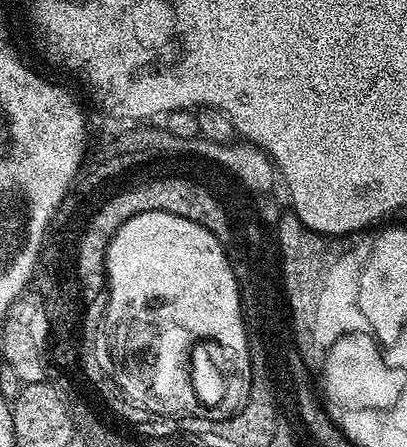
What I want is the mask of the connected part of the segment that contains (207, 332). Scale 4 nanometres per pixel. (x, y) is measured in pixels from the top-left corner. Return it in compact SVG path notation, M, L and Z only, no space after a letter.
M154 211L153 213L141 213L137 217L133 217L129 221L125 221L125 225L121 225L117 229L111 243L107 247L107 261L105 264L105 274L107 276L107 289L111 292L111 302L109 305L116 309L122 309L125 306L142 305L151 301L169 301L172 305L177 305L177 309L183 319L187 320L187 324L198 332L203 341L216 343L221 350L227 354L226 358L237 368L237 373L250 376L251 373L251 358L249 357L249 349L247 348L247 324L244 320L243 303L240 299L239 280L235 273L235 268L232 261L227 260L228 248L219 242L213 232L205 229L201 225L197 225L193 221L189 221L185 217L177 217L173 213L161 213Z

